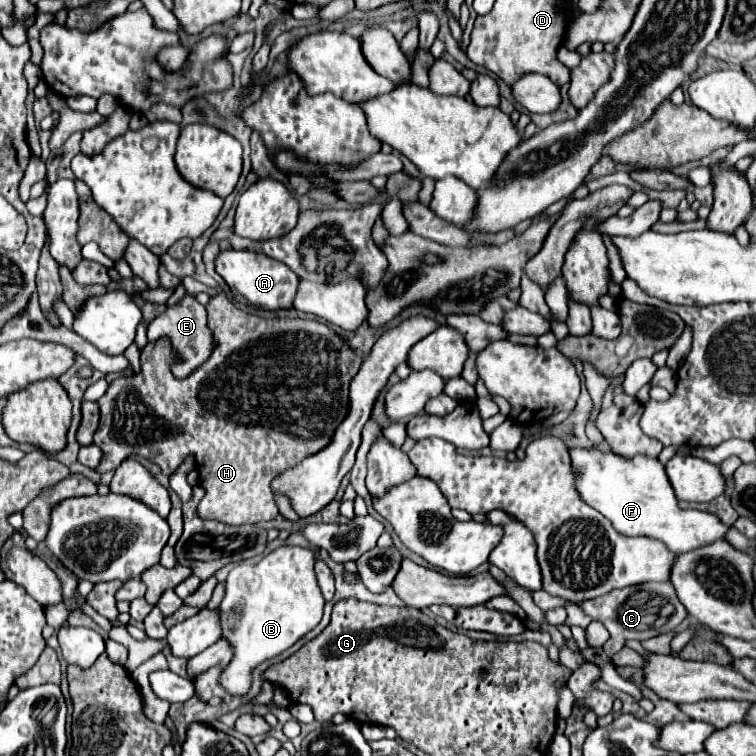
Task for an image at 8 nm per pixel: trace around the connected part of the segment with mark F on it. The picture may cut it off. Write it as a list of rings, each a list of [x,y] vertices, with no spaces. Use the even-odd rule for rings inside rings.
[[[571,447],[569,453],[573,483],[581,501],[605,515],[619,533],[659,539],[673,553],[693,551],[725,537],[727,525],[723,525],[715,515],[697,509],[681,509],[677,505],[665,467],[657,457],[635,455],[625,459],[613,451],[601,451],[599,447]]]

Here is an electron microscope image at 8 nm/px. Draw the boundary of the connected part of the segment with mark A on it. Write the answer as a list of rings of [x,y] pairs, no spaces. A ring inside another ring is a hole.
[[[227,249],[221,251],[215,259],[215,271],[225,279],[229,285],[235,301],[259,309],[291,309],[293,307],[293,295],[297,293],[299,277],[289,271],[281,261],[275,261],[267,257],[265,253],[253,253],[253,251],[235,251]]]

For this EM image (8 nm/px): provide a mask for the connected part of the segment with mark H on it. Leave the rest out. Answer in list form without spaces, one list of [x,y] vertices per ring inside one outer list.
[[[223,293],[211,297],[205,308],[209,313],[207,327],[215,337],[215,349],[199,369],[185,379],[177,379],[169,371],[169,363],[175,359],[169,343],[165,339],[161,343],[147,343],[141,353],[141,373],[115,379],[97,401],[101,407],[101,423],[95,433],[95,445],[101,447],[103,457],[95,471],[115,471],[127,457],[141,455],[169,475],[187,455],[195,455],[199,483],[205,489],[203,505],[199,507],[203,519],[219,519],[229,525],[271,521],[279,513],[271,495],[271,481],[281,471],[295,467],[305,457],[329,445],[337,425],[349,413],[349,383],[357,375],[363,359],[335,329],[317,319],[263,319],[237,309]]]

